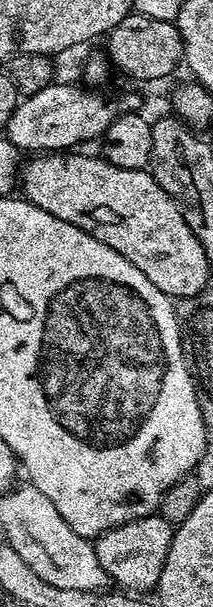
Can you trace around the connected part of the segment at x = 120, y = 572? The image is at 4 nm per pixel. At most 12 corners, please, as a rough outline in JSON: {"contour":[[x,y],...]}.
{"contour":[[156,512],[95,539],[125,591],[155,591],[173,523]]}

